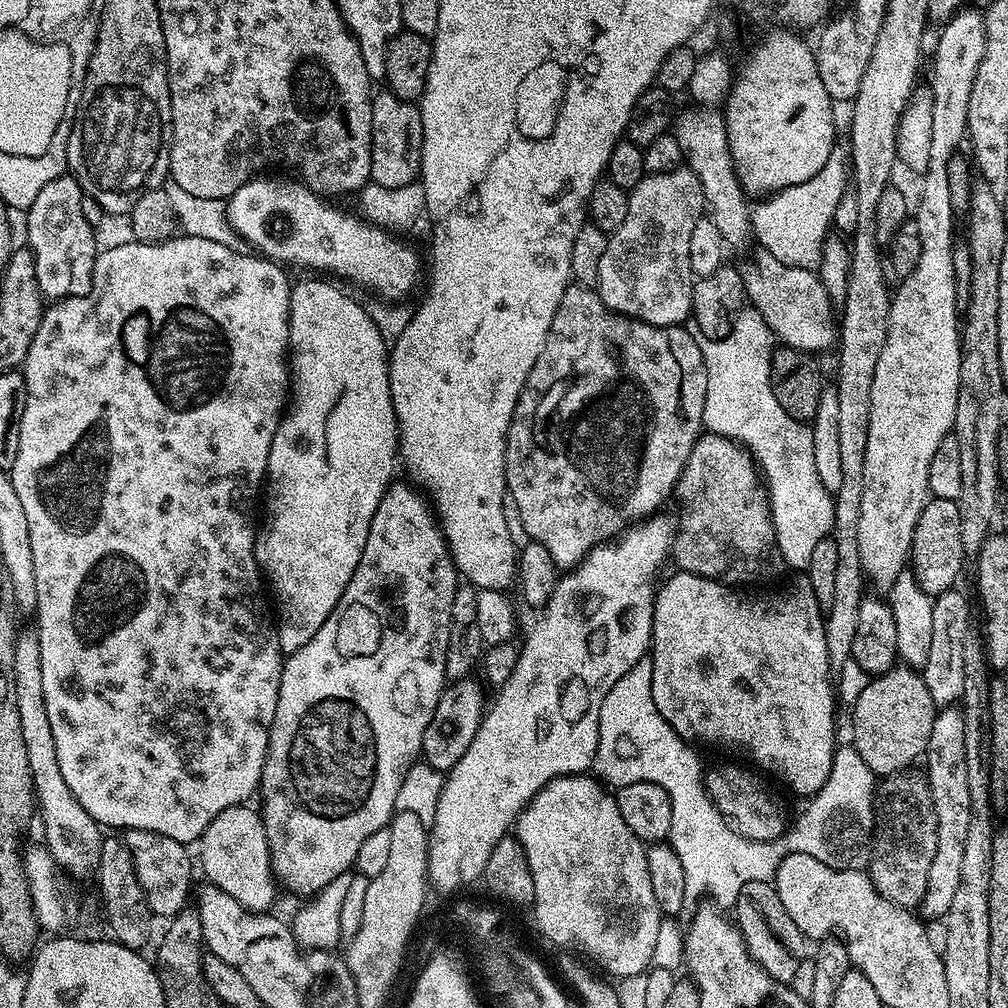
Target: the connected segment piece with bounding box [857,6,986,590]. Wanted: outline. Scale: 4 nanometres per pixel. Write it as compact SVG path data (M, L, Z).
M965 6L951 16L946 21L946 26L940 32L940 37L936 40L936 53L932 56L932 84L930 84L930 91L933 96L933 125L931 127L931 147L930 147L930 162L928 168L922 173L922 180L924 185L920 188L920 201L915 201L914 204L914 219L918 226L918 238L922 238L922 254L918 254L918 266L914 266L914 270L909 276L903 277L899 281L900 289L891 293L892 305L890 306L890 322L886 330L886 346L882 346L882 355L878 357L878 367L874 370L874 386L870 390L870 418L869 418L869 434L866 437L866 452L865 452L865 470L862 472L862 498L861 509L858 515L858 534L857 534L857 548L858 554L861 556L861 570L863 575L869 581L872 580L877 584L881 590L887 590L894 586L894 582L898 578L898 574L902 574L906 570L906 565L910 560L910 553L912 550L912 539L914 538L914 530L918 518L922 514L924 505L930 499L928 490L928 483L930 482L930 461L934 458L934 453L938 451L938 442L942 438L946 438L952 432L952 423L954 422L954 410L958 406L958 370L960 369L960 326L961 321L958 319L958 305L955 296L955 272L954 261L951 253L954 242L958 237L957 231L954 231L956 226L954 220L958 218L957 213L952 209L950 202L950 186L946 179L946 162L951 156L957 155L960 143L965 143L966 133L968 130L968 115L970 114L970 90L974 90L974 78L978 74L978 66L982 62L982 54L986 54L986 30L984 29L984 13L977 10L975 12L971 6Z

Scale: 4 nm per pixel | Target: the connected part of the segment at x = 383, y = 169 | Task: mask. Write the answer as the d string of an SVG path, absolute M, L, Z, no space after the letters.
M377 91L372 97L372 180L387 188L417 183L423 141L419 107L398 99L393 92Z

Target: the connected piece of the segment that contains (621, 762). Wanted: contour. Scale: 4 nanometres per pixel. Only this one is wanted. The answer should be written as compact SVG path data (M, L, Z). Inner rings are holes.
M641 662L620 679L606 694L600 707L600 725L598 726L598 750L594 772L605 785L619 786L630 782L654 782L662 786L672 799L672 835L670 843L674 854L678 854L682 862L682 870L686 874L685 909L692 910L704 895L708 895L713 905L721 910L733 907L738 898L738 890L750 882L772 882L776 879L776 870L783 858L791 853L804 853L818 862L825 863L831 869L863 871L872 854L872 842L876 821L876 777L862 756L851 744L839 745L832 757L830 776L809 800L810 804L804 812L785 829L778 838L770 840L751 840L733 830L732 825L714 806L704 789L704 772L700 768L700 760L696 757L695 747L683 740L676 731L658 714L654 706L652 693L651 663Z

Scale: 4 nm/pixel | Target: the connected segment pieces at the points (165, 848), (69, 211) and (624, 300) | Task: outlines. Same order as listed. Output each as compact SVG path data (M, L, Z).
M129 828L123 833L123 842L130 850L132 861L134 862L134 870L138 882L144 891L144 897L148 903L148 908L152 912L153 917L171 918L177 916L179 912L189 903L190 892L188 890L192 886L192 868L194 872L194 860L188 857L189 849L182 842L174 842L174 838L166 838L154 834L150 830L138 830L137 828Z
M65 174L46 182L46 186L42 186L42 190L36 192L32 205L26 209L26 216L28 216L28 240L26 240L26 244L32 250L34 274L40 287L41 297L45 301L65 300L67 296L85 296L92 285L92 271L98 255L97 233L82 215L83 197L84 191L80 189L77 180L71 174Z
M687 166L672 171L647 173L638 186L630 189L626 222L622 222L622 226L618 226L618 230L608 237L595 285L602 302L611 312L629 316L632 320L646 321L656 327L675 327L686 320L692 311L692 286L696 280L690 266L691 231L705 210L702 184Z

